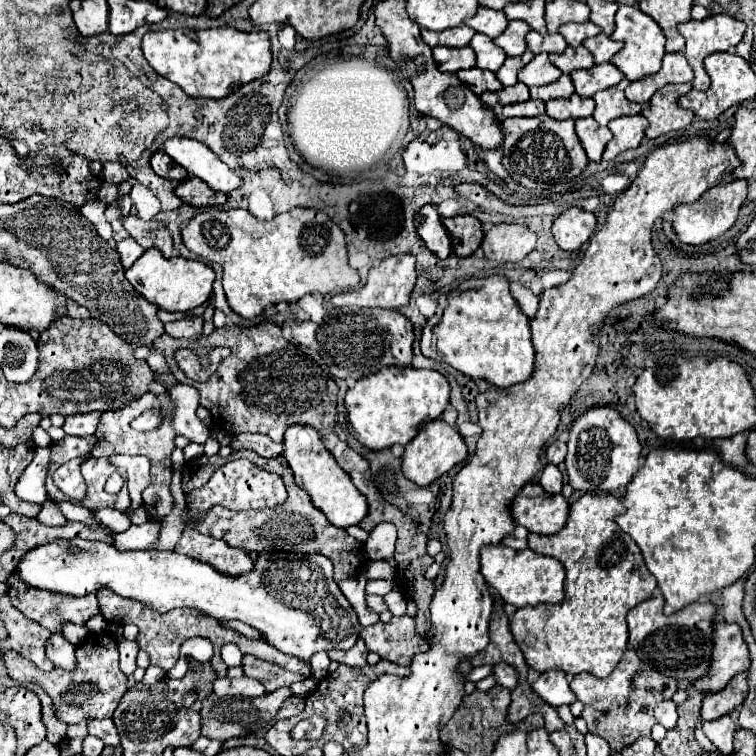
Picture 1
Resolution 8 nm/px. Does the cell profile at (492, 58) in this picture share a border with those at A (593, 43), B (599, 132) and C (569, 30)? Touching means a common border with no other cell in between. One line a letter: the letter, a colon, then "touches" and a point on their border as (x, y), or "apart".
A: apart
B: apart
C: apart

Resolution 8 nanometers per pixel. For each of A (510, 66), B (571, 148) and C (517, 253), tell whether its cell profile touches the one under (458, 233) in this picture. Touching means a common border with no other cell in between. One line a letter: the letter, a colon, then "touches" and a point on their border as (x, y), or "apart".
A: apart
B: apart
C: touches (480, 242)

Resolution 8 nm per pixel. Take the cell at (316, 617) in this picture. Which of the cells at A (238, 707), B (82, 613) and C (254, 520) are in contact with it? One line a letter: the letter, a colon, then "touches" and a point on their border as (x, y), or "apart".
A: apart
B: touches (50, 591)
C: touches (303, 553)

